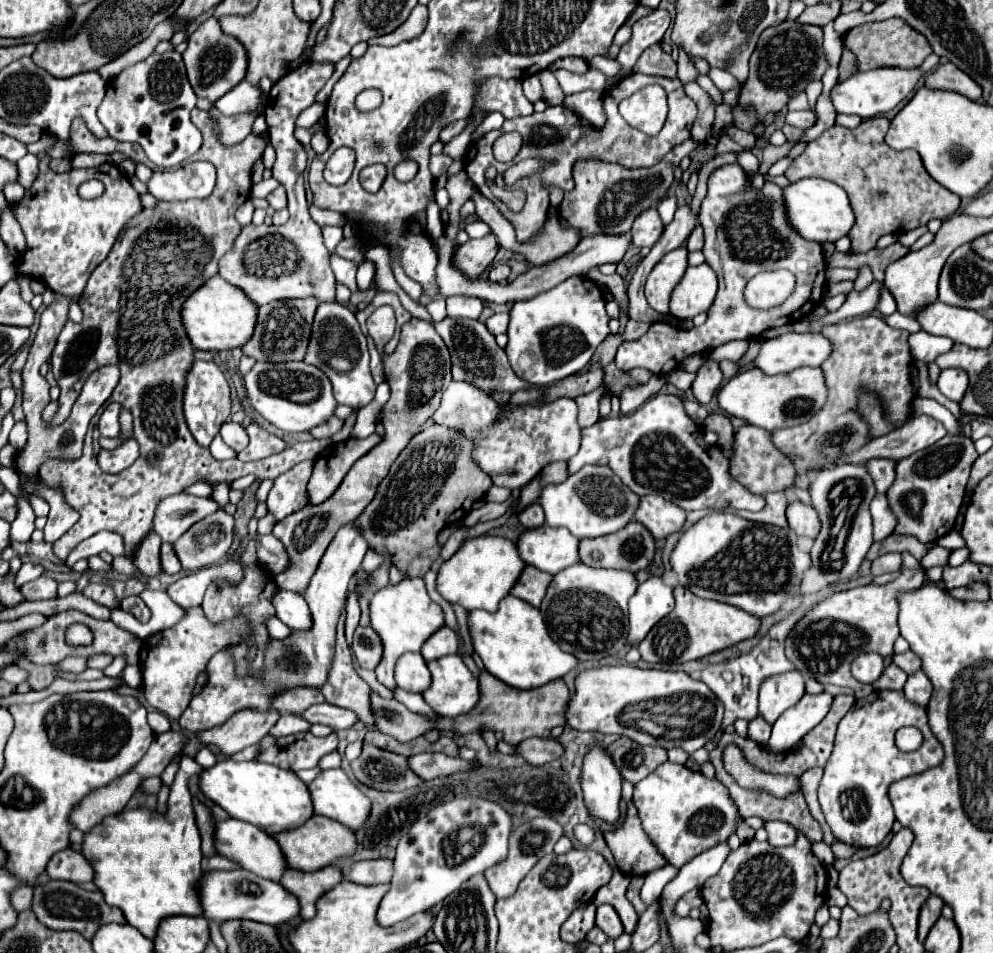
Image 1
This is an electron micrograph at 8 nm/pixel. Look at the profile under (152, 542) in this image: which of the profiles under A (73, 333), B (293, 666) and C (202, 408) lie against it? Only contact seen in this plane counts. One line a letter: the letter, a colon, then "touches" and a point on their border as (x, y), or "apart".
A: touches (140, 544)
B: apart
C: apart

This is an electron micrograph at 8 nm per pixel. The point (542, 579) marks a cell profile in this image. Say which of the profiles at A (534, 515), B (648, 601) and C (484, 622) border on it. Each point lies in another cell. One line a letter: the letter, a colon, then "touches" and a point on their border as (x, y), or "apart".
A: apart
B: apart
C: touches (524, 601)

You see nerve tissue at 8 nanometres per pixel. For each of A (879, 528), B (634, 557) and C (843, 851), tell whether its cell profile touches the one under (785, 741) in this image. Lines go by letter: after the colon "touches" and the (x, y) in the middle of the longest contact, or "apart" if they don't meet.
A: apart
B: apart
C: apart

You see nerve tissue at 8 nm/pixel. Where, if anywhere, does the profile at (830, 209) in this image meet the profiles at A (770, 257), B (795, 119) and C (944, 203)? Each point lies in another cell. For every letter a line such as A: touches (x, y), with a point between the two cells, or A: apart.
A: touches (793, 225)
B: apart
C: touches (840, 187)

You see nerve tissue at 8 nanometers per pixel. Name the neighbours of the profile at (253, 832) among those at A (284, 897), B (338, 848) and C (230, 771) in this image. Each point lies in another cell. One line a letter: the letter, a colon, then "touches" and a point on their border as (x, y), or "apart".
A: touches (260, 876)
B: touches (281, 850)
C: touches (252, 825)

